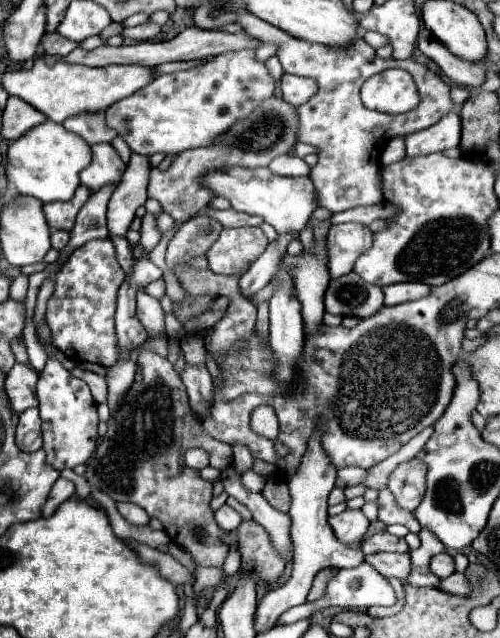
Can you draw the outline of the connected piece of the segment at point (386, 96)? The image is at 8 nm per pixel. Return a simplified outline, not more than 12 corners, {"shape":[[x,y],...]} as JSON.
{"shape":[[388,69],[362,85],[362,103],[406,113],[418,101],[412,75]]}

